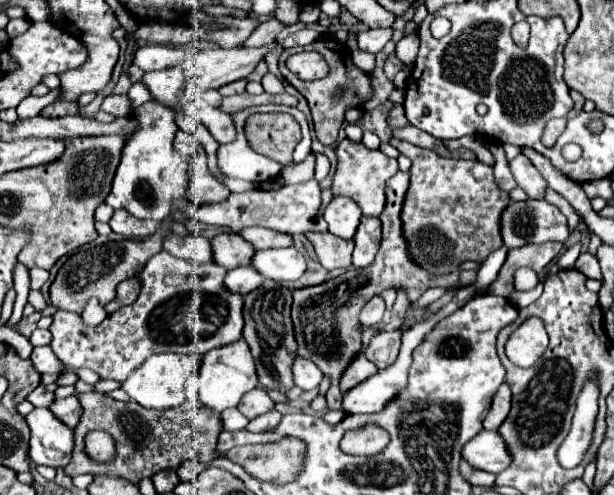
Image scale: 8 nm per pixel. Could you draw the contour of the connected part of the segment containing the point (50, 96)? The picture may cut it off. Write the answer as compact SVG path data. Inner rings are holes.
M62 88L50 90L50 92L48 92L46 96L42 96L42 98L38 98L38 96L28 96L28 98L25 98L20 102L16 109L18 118L26 119L30 118L30 116L40 114L40 110L42 110L46 104L58 100L60 96L62 96Z

